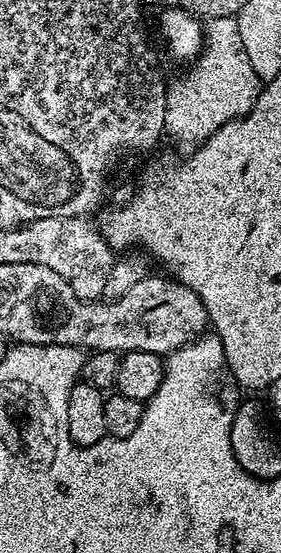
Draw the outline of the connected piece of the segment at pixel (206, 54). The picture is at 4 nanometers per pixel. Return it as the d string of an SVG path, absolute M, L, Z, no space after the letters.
M212 17L205 22L202 50L190 67L183 77L173 78L166 86L165 132L193 143L207 141L224 123L246 116L264 88L256 71L252 71L252 63L248 63L237 17Z

